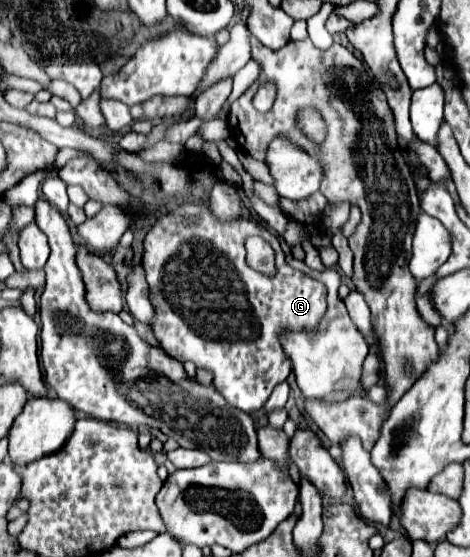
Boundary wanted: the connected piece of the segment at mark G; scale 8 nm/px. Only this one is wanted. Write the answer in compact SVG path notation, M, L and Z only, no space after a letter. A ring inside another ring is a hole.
M183 203L181 207L175 207L173 211L169 211L167 215L163 215L163 217L151 227L151 231L145 235L145 239L143 239L143 249L145 249L145 253L143 253L143 267L145 267L145 271L147 271L149 299L151 299L151 305L153 305L153 309L155 309L151 329L153 329L153 335L155 335L155 339L157 339L157 343L159 343L169 355L173 355L177 361L193 361L197 367L203 367L203 369L213 371L213 385L217 387L217 391L221 391L221 395L225 397L225 401L229 401L229 405L239 407L239 409L243 409L243 411L247 411L247 413L259 411L259 409L265 405L265 401L269 399L273 387L275 387L277 383L285 381L285 379L289 377L289 373L291 373L291 359L285 355L285 351L283 351L283 347L281 347L281 335L283 335L285 331L313 331L313 329L319 325L321 317L323 317L325 311L327 311L327 289L325 289L325 285L319 283L319 281L315 281L315 279L311 279L309 275L305 275L305 273L301 273L301 271L289 267L289 265L285 263L285 255L283 255L283 251L281 251L279 239L277 239L273 233L269 233L263 225L259 225L257 221L251 221L251 219L247 219L247 217L241 219L241 223L221 223L221 221L217 221L217 219L213 217L213 213L211 213L203 203ZM189 215L191 215L191 217L197 217L197 223L195 223L195 225L185 225L185 223L183 223L183 217L189 217ZM249 235L261 235L261 237L267 239L267 243L275 249L275 255L277 255L277 257L275 257L275 265L277 265L277 271L279 271L277 277L265 277L265 275L253 271L253 269L247 265L247 261L245 261L245 239L247 239Z

